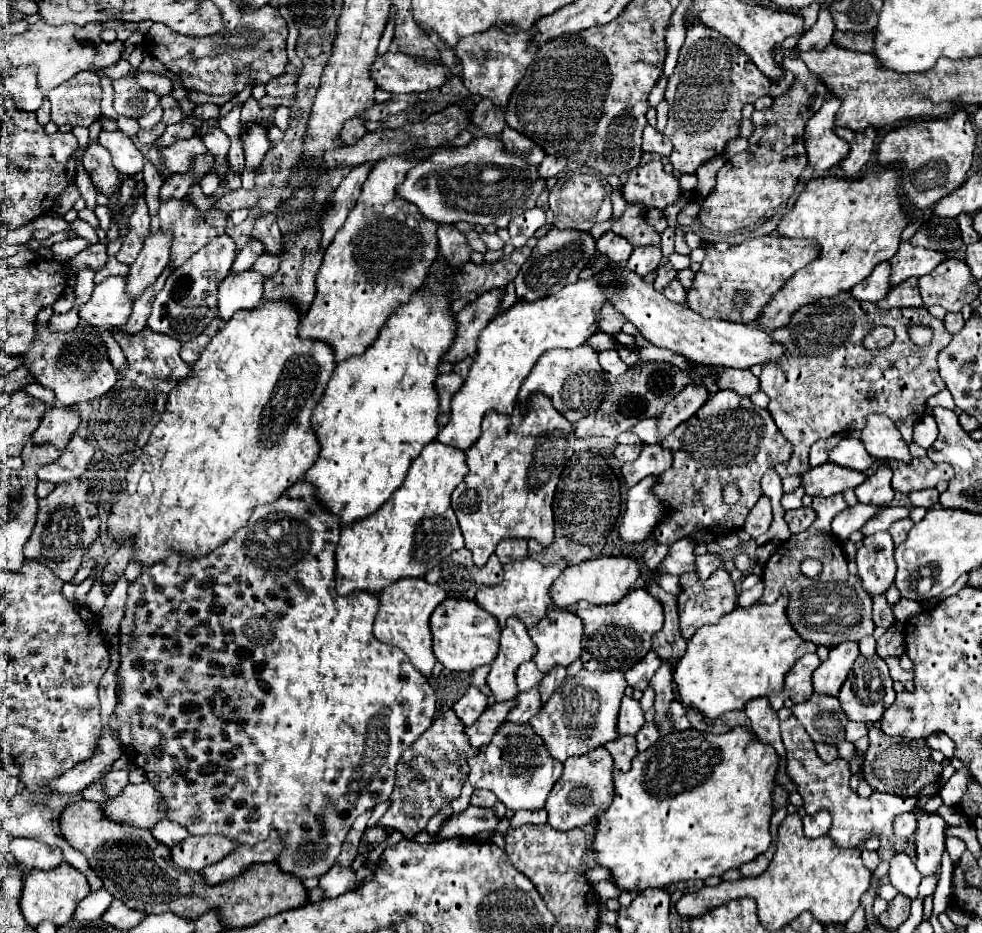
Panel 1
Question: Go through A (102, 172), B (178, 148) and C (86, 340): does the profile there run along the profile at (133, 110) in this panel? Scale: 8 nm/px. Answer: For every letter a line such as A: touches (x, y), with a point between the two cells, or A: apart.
A: apart
B: apart
C: apart

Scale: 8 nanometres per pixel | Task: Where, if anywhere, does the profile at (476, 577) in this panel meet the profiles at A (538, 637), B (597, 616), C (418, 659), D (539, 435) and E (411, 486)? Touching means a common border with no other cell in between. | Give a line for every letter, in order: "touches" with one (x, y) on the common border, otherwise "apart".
A: apart
B: apart
C: touches (438, 585)
D: touches (472, 557)
E: touches (442, 560)

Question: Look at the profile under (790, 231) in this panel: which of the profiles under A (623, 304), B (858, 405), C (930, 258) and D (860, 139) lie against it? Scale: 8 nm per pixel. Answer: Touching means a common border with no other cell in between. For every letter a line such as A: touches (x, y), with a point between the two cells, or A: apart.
A: touches (762, 327)
B: touches (809, 304)
C: touches (896, 251)
D: touches (853, 177)

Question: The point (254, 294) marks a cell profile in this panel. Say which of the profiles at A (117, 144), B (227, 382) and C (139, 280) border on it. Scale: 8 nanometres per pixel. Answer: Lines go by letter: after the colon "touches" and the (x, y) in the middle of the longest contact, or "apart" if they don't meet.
A: apart
B: touches (244, 308)
C: apart

